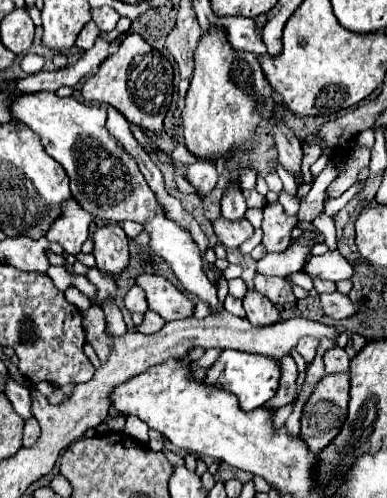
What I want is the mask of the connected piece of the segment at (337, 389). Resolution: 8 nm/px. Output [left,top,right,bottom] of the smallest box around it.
[301,374,349,452]

